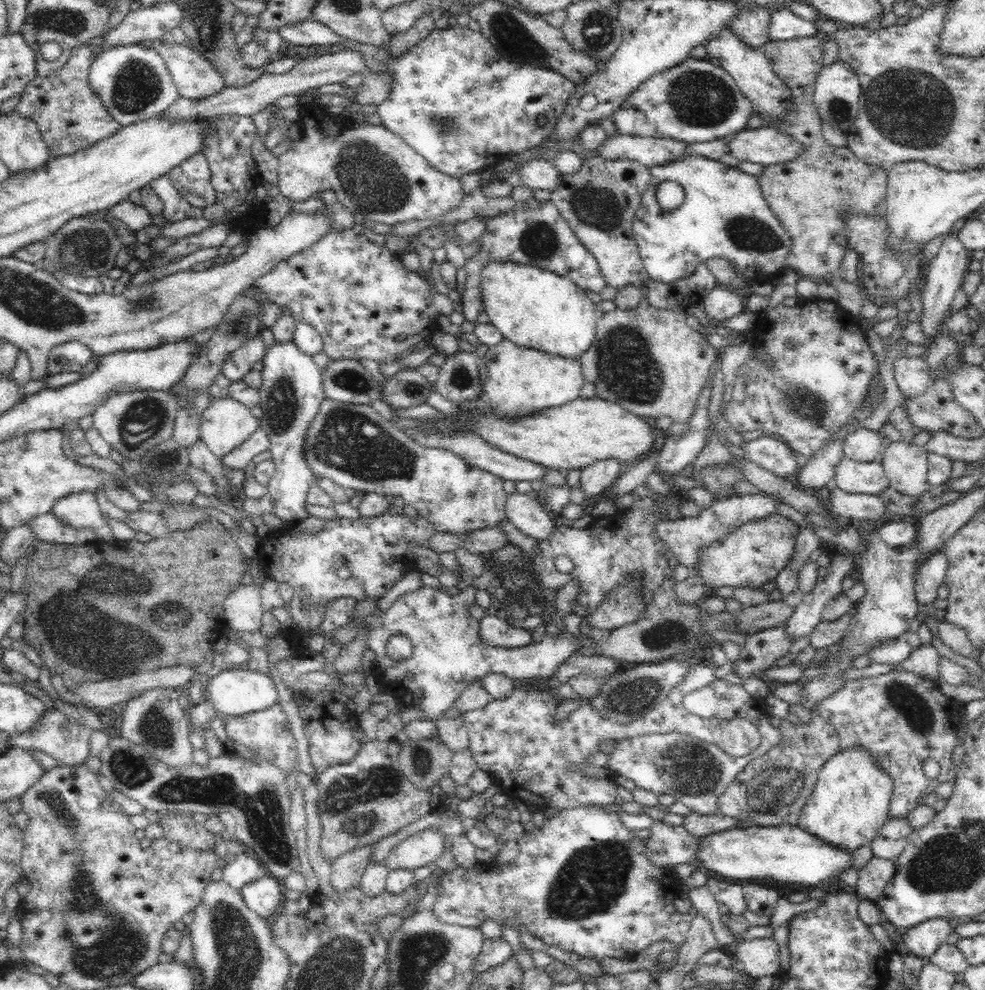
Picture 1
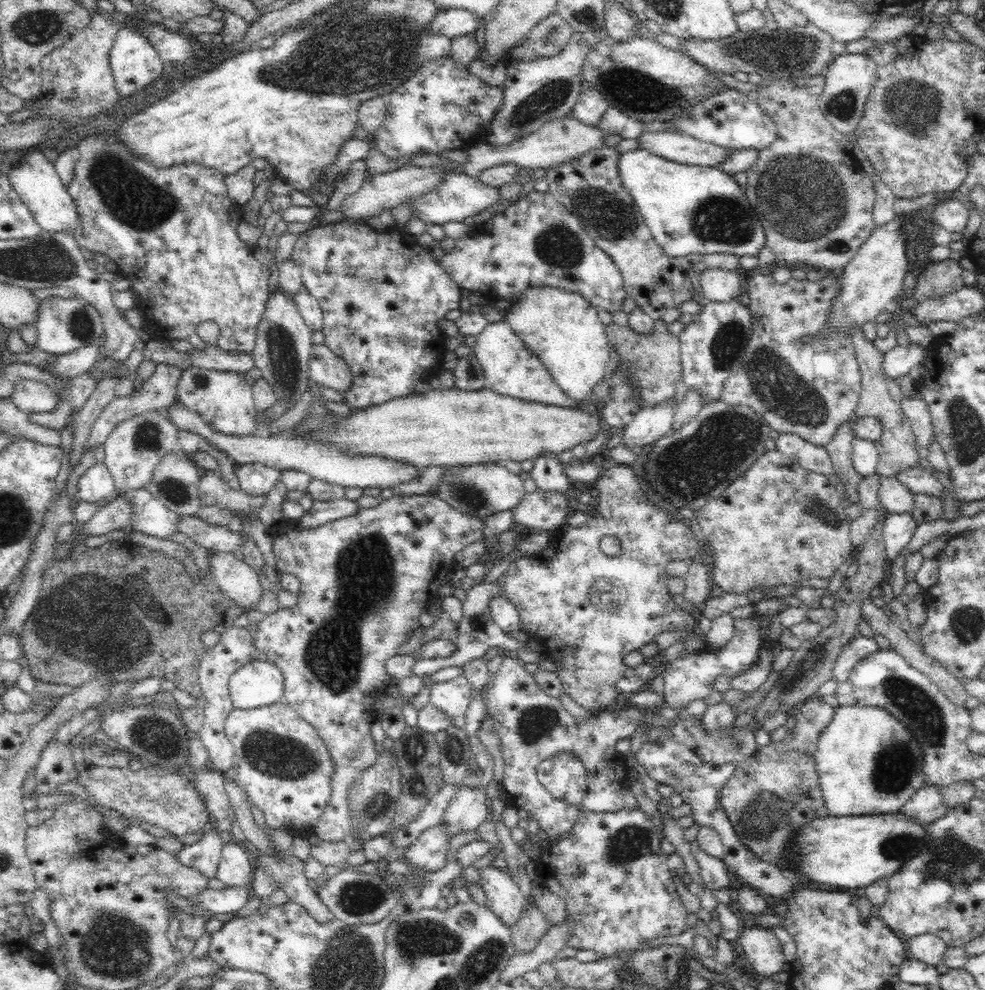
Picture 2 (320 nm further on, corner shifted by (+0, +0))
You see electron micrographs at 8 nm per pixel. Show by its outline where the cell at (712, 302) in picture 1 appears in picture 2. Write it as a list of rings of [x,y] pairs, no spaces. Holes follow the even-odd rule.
[[[706,268],[700,276],[701,290],[707,301],[726,302],[732,298],[741,298],[744,281],[742,271],[718,268]]]

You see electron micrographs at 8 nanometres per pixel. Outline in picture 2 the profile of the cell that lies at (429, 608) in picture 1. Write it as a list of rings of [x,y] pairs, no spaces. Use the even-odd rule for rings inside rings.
[[[461,674],[448,682],[434,683],[429,703],[453,720],[451,726],[465,730],[466,712],[472,700],[468,679]]]

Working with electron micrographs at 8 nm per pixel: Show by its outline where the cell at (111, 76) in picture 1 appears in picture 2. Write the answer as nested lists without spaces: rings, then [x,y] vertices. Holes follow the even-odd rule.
[[[131,26],[123,27],[118,31],[109,52],[109,60],[115,78],[115,87],[121,97],[132,96],[134,92],[139,93],[146,84],[158,80],[164,68],[164,62],[155,46],[152,46],[152,43],[137,28]]]

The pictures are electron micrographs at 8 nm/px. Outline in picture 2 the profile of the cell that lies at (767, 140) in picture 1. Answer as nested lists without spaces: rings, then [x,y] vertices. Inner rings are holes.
[[[644,131],[636,139],[636,143],[636,149],[644,149],[678,164],[709,167],[717,167],[730,152],[734,151],[696,140],[678,131]]]

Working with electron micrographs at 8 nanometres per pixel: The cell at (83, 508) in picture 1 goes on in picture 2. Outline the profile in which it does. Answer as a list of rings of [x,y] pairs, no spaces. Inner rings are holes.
[[[95,462],[78,480],[78,500],[96,502],[107,498],[114,491],[112,475],[103,462]]]

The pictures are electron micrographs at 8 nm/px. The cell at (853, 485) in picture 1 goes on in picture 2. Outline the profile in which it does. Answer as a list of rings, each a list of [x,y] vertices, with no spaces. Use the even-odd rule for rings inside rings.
[[[880,477],[878,498],[888,513],[911,513],[914,510],[914,493],[903,486],[896,477]]]

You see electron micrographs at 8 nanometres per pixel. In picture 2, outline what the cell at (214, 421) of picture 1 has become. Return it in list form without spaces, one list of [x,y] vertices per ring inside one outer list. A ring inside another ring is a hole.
[[[190,367],[182,370],[177,382],[177,401],[200,415],[211,428],[224,434],[248,436],[256,434],[256,407],[252,385],[246,383],[244,374],[224,370]]]

